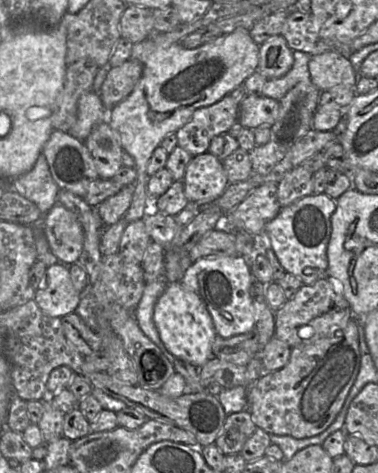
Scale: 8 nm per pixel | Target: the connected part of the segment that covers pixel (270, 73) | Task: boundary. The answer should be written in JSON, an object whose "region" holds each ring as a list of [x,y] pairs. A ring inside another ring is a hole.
{"region":[[[275,35],[260,45],[257,72],[269,79],[286,75],[294,63],[294,51],[282,35]]]}

